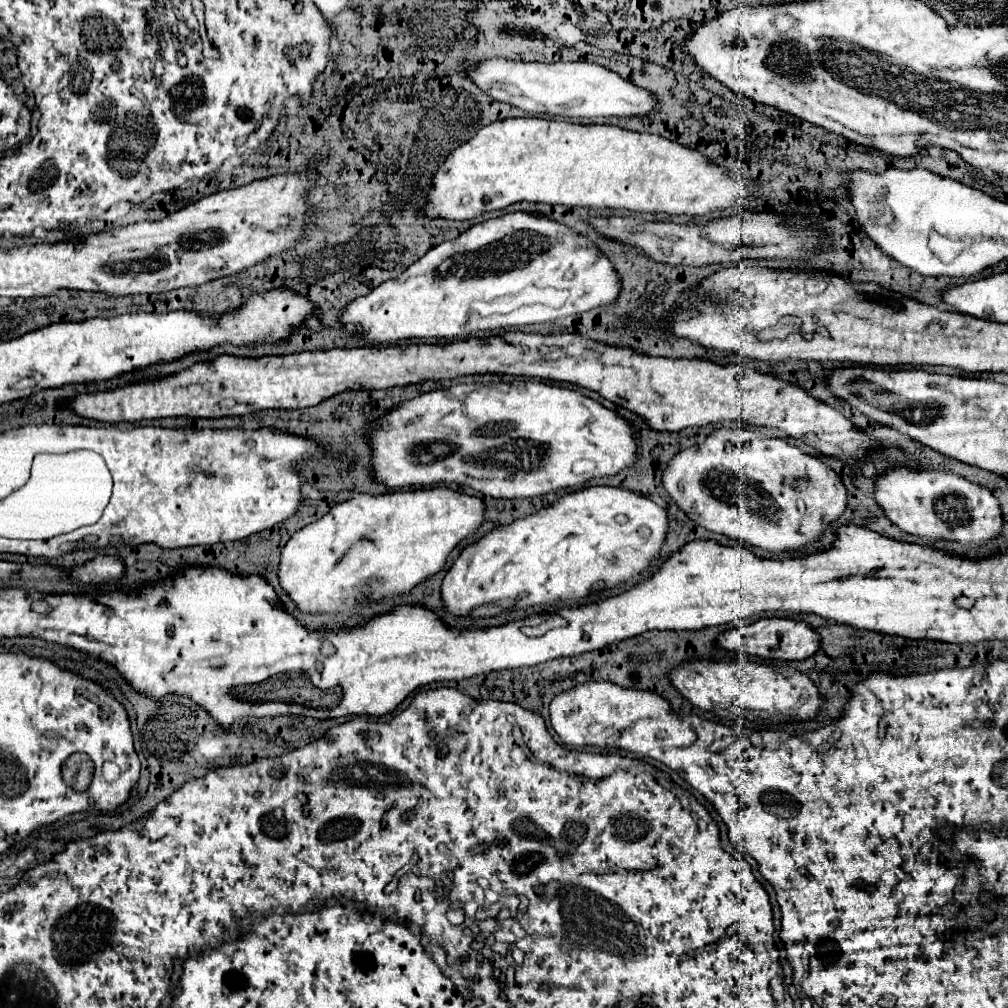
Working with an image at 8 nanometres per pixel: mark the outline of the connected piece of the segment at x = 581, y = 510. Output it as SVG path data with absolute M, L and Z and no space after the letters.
M610 486L582 488L558 498L550 506L540 508L540 512L532 512L532 516L514 520L514 524L496 526L480 540L468 544L444 576L442 600L452 614L470 614L472 618L498 616L508 608L550 606L554 600L580 600L586 598L592 590L600 590L598 584L602 582L606 586L616 586L628 578L626 572L642 572L658 554L666 538L666 528L666 510L638 492Z

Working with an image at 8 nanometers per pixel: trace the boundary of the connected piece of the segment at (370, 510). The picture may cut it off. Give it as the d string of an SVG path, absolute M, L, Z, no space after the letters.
M430 488L430 490L396 490L396 492L386 492L386 494L356 494L352 500L340 502L334 508L330 508L328 514L324 514L320 520L304 526L302 530L294 532L292 538L288 540L288 544L282 548L282 560L280 560L280 584L282 588L290 594L290 598L294 600L294 604L300 610L306 612L346 612L346 616L352 616L354 606L358 602L368 602L368 600L382 600L384 596L396 596L402 592L410 592L416 584L420 584L422 580L426 580L428 576L436 574L442 570L448 554L456 548L456 544L468 536L472 536L476 532L476 528L482 524L484 520L484 504L474 498L474 496L466 496L448 488Z

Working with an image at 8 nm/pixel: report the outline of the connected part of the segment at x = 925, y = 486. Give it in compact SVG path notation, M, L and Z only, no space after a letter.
M906 464L888 468L886 474L876 480L874 500L890 522L920 538L980 546L998 538L1004 524L994 494L986 486L970 482L952 472L920 472Z

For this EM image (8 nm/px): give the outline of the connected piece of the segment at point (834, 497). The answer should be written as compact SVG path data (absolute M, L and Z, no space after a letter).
M718 428L706 438L704 444L690 446L672 456L662 472L662 484L670 498L698 526L724 536L740 538L750 546L758 546L768 552L794 550L818 540L822 530L846 508L846 488L840 476L820 458L788 444L786 440L766 438L736 444L732 432L736 434L738 428Z

